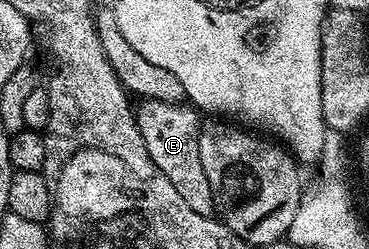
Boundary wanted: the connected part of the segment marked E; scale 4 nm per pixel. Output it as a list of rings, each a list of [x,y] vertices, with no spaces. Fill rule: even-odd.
[[[143,99],[141,103],[136,108],[136,119],[140,138],[144,138],[144,146],[148,150],[148,158],[152,158],[160,174],[164,174],[164,178],[168,178],[168,182],[176,186],[176,194],[180,194],[182,204],[188,206],[190,212],[201,216],[214,216],[212,190],[200,162],[199,113],[185,103],[173,104],[151,99]]]

